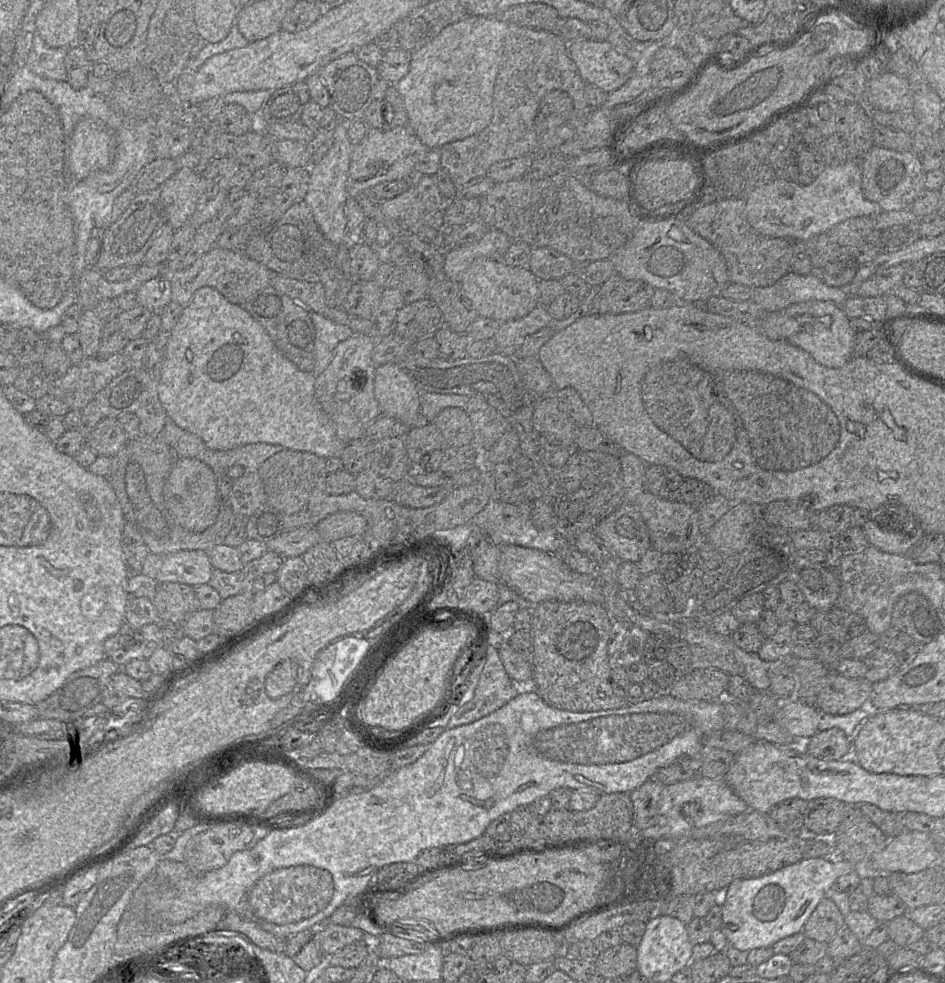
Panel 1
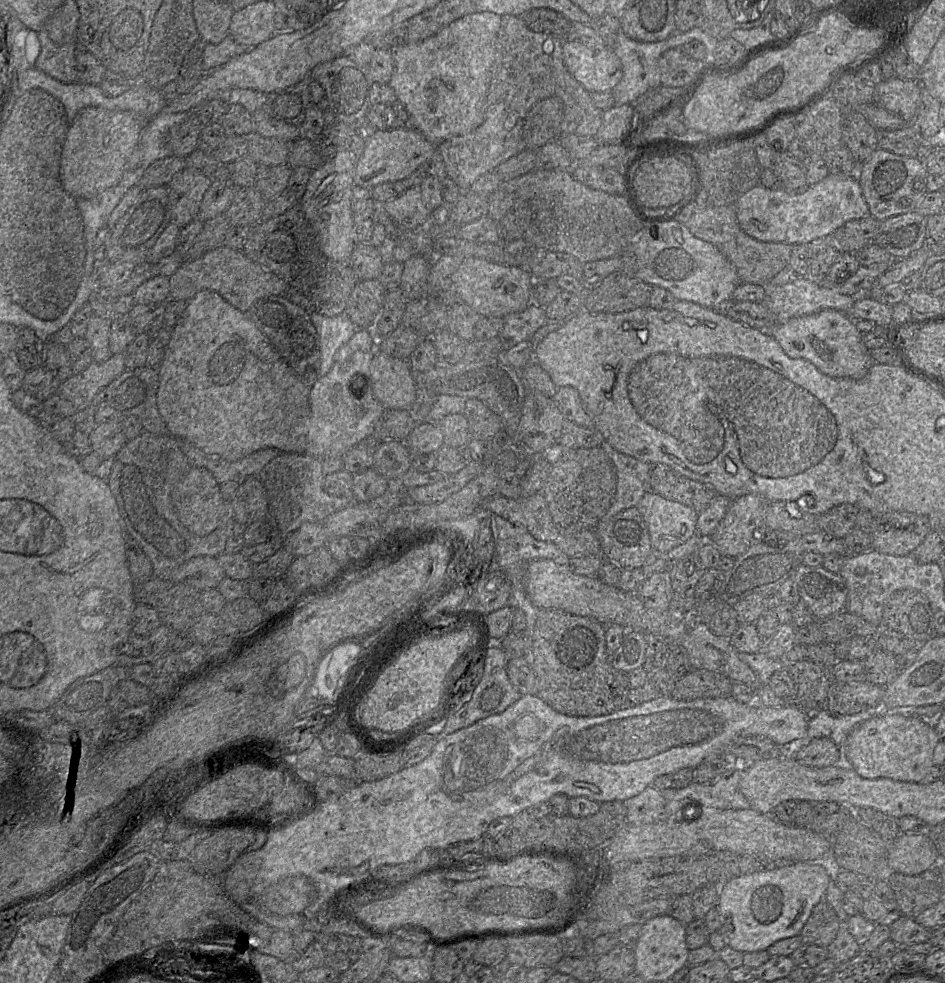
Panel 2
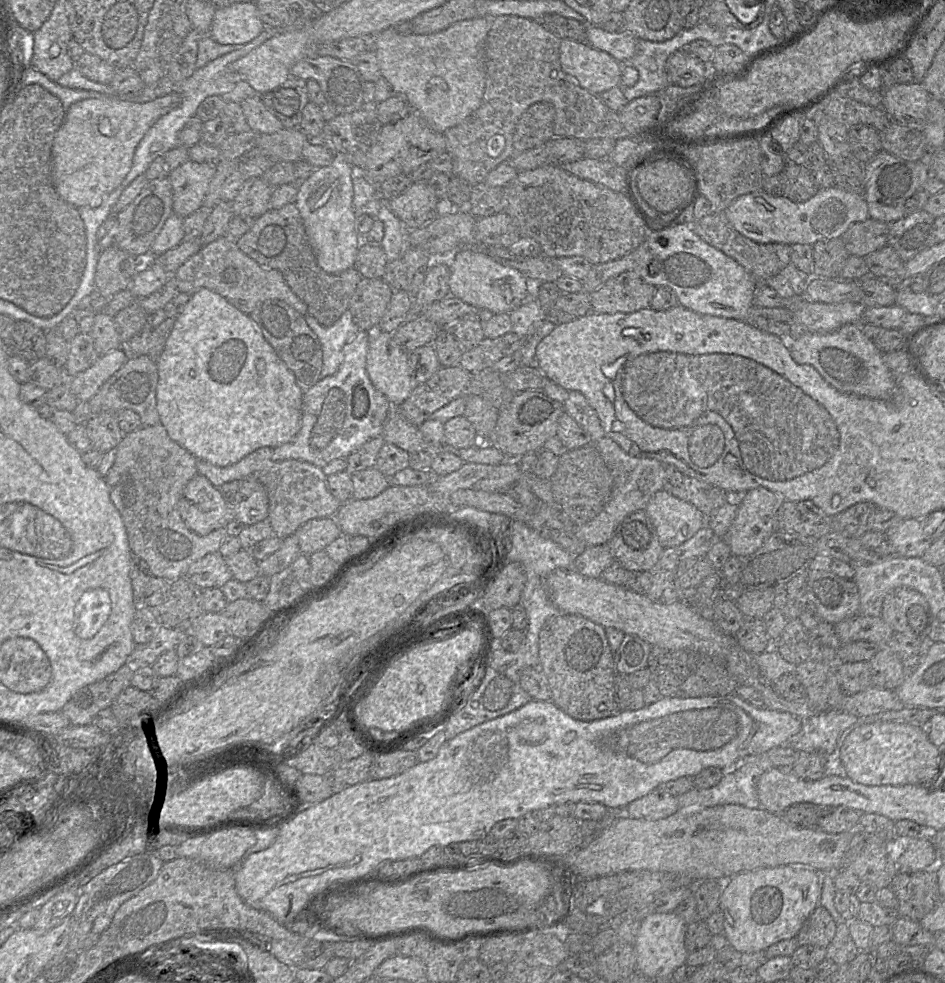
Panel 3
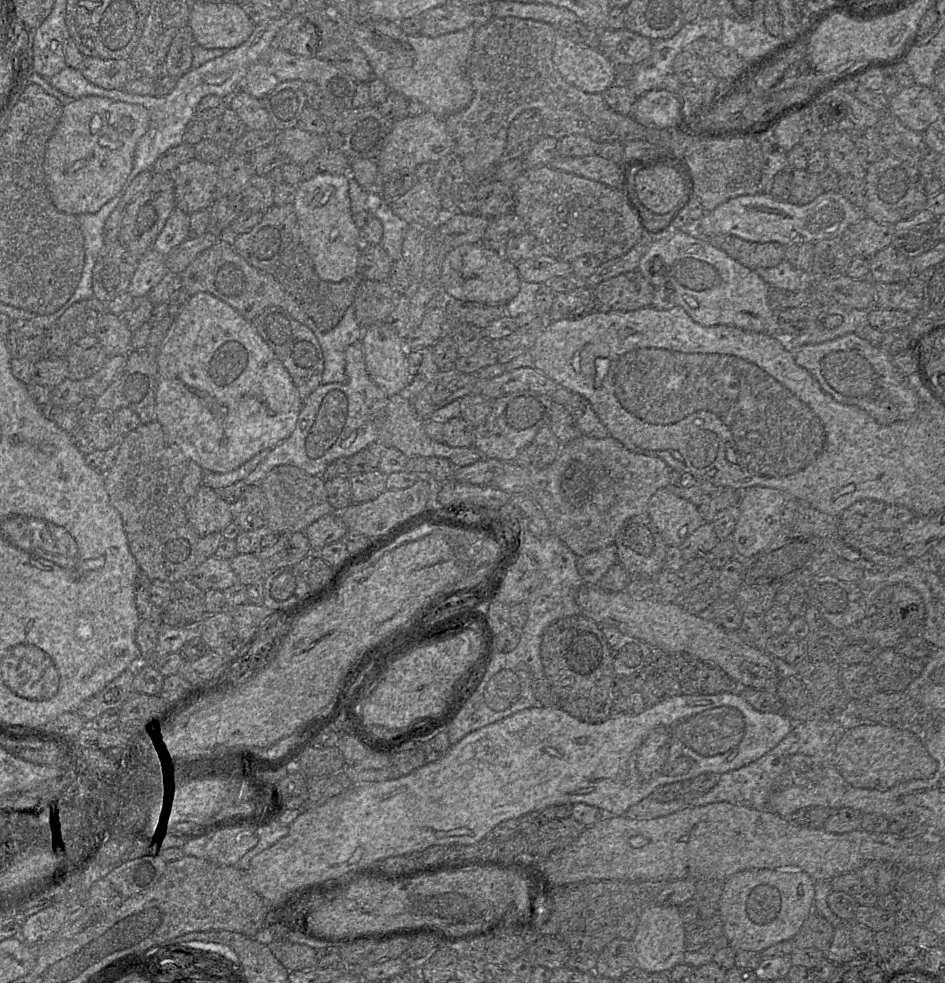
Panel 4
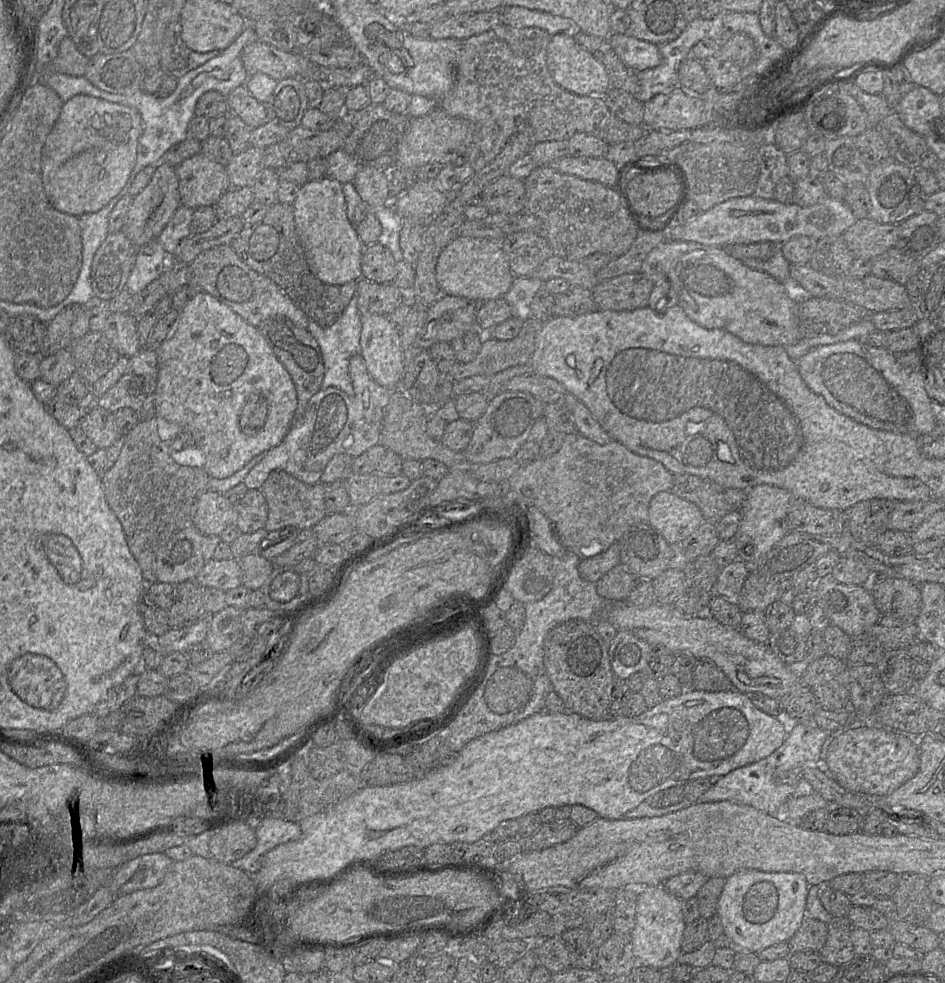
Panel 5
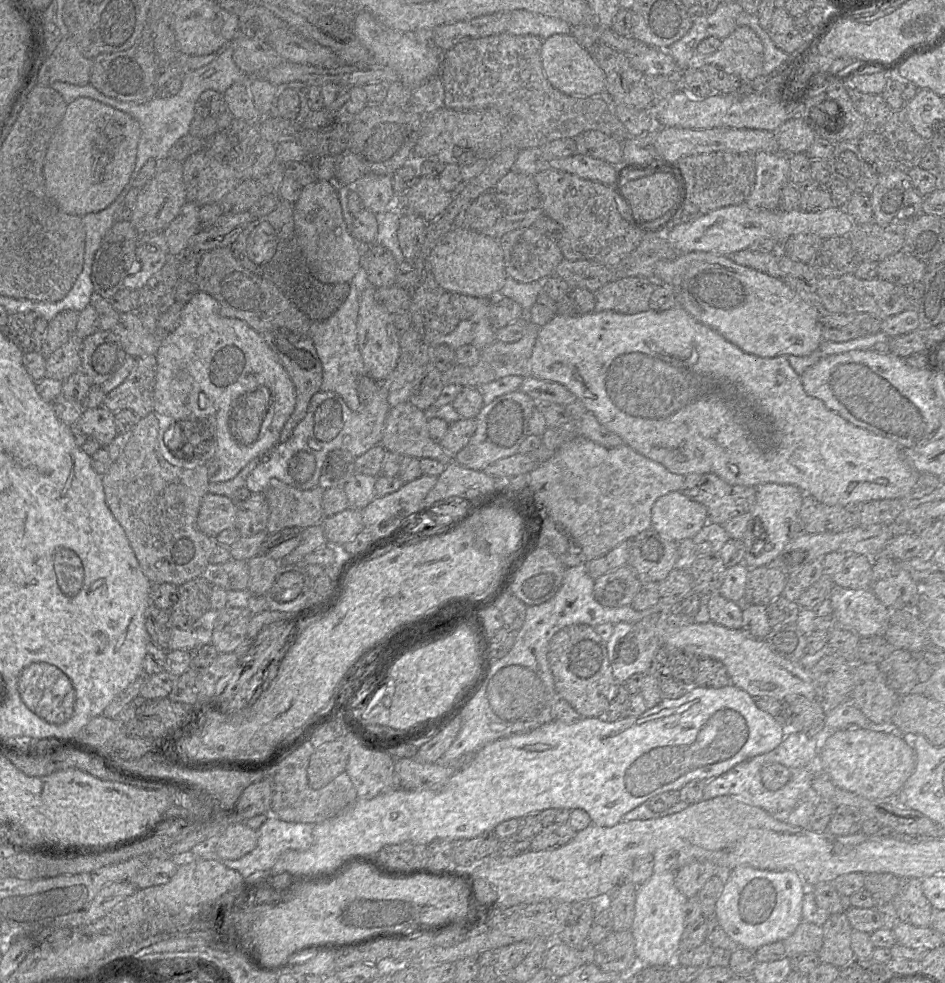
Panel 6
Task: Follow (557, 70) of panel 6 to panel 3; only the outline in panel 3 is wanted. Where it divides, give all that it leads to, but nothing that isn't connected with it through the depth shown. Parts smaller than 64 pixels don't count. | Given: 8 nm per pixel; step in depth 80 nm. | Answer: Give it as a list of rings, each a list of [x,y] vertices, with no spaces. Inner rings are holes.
[[[562,39],[560,64],[582,88],[597,96],[621,83],[621,63],[586,42]]]

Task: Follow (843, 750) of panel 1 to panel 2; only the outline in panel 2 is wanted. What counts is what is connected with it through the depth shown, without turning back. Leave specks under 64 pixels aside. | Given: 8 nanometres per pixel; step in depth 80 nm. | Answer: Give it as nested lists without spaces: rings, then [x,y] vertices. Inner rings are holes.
[[[817,738],[796,751],[793,758],[804,766],[825,768],[835,765],[839,757],[839,748],[831,739]]]

